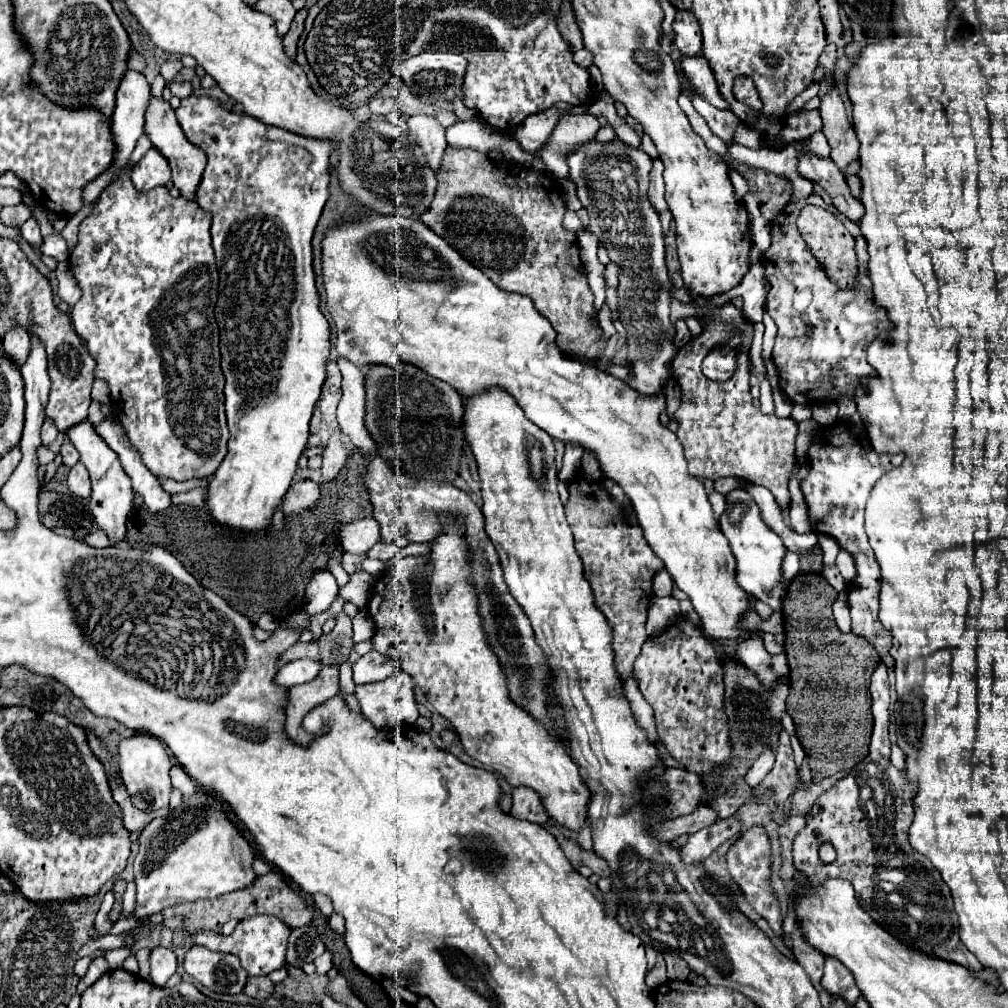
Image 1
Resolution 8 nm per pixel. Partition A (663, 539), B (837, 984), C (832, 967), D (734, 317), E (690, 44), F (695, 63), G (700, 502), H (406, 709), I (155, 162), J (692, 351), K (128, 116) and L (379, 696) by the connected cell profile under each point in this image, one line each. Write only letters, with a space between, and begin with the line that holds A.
A G
B C
D J
E
F
H L
I
K

